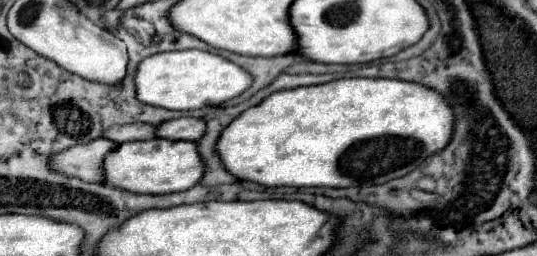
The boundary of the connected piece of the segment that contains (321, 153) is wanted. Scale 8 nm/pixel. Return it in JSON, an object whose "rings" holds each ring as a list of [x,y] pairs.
{"rings":[[[341,78],[319,86],[307,86],[307,88],[295,88],[295,90],[281,90],[271,96],[267,96],[261,104],[245,110],[241,116],[237,116],[221,134],[217,142],[217,152],[225,164],[225,168],[237,176],[239,180],[251,180],[265,186],[331,186],[331,188],[347,188],[347,186],[371,186],[371,184],[383,184],[393,178],[401,178],[409,172],[413,172],[417,166],[421,166],[427,156],[439,152],[449,144],[453,138],[453,108],[445,104],[445,96],[441,92],[433,92],[431,88],[425,88],[421,84],[411,84],[405,80],[389,80],[389,78]]]}

